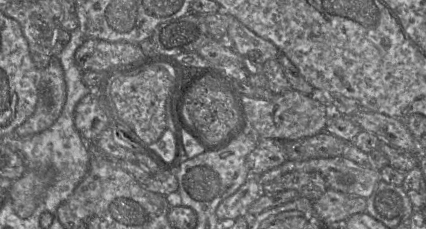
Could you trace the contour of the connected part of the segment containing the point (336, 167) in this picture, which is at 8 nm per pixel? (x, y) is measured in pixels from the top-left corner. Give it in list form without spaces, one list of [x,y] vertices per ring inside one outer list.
[[[336,156],[314,158],[304,161],[287,160],[282,165],[264,172],[259,182],[264,185],[292,171],[319,172],[325,178],[328,189],[367,199],[382,180],[380,172],[372,167],[364,167],[356,162]]]

